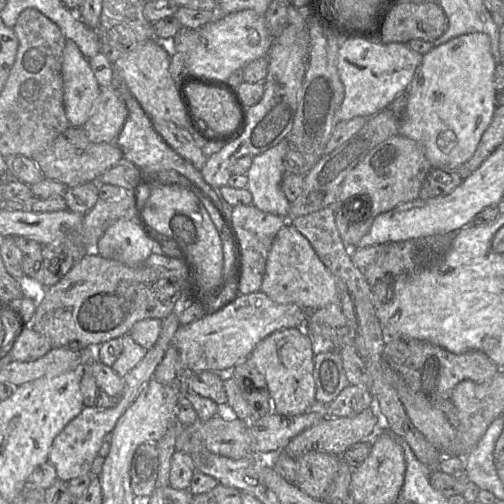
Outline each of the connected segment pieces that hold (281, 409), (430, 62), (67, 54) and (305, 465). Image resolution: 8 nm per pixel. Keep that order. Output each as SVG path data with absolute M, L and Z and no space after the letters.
M302 327L275 331L252 350L248 364L253 364L264 377L272 402L272 412L295 416L305 413L314 404L313 358L311 339Z
M482 32L459 35L423 55L406 89L408 103L399 135L418 142L432 168L456 170L475 153L494 114L495 67L490 39Z
M66 40L63 50L62 78L66 117L70 126L83 127L94 111L101 89L89 59L72 40Z
M310 451L296 460L294 484L315 499L324 499L339 469L340 456Z

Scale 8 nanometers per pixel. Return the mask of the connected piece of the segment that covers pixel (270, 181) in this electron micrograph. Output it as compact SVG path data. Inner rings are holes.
M287 139L265 152L252 157L246 173L246 188L252 196L252 205L257 209L272 213L288 221L290 202L282 190L284 176L283 158L291 148Z

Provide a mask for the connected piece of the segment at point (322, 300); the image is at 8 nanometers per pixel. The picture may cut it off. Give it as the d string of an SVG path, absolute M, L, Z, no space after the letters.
M288 222L271 244L260 291L279 304L294 304L304 311L338 303L339 298L335 277L318 258L309 241Z

